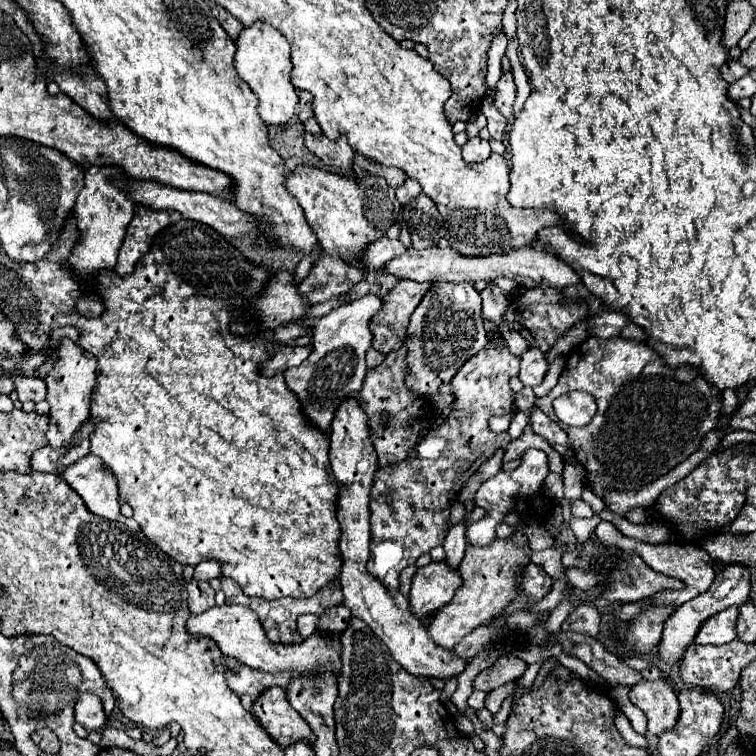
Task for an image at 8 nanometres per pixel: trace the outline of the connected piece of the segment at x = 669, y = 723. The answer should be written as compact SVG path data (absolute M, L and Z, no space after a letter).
M641 681L631 687L631 701L647 715L649 735L659 735L677 723L679 701L667 681Z

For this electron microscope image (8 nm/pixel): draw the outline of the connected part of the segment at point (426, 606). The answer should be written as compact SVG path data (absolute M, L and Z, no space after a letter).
M433 561L417 569L409 591L413 615L425 621L429 615L433 615L433 611L441 609L453 599L457 587L461 587L461 573L459 569L449 569L445 561Z

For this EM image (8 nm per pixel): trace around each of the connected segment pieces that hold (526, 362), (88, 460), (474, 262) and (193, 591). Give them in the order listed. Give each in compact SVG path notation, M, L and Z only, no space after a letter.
M527 349L527 353L521 355L521 371L519 371L521 383L525 387L537 387L541 385L545 373L547 373L545 355L537 349Z
M85 455L81 461L69 465L69 469L63 471L63 479L83 499L85 507L91 513L103 519L125 523L131 529L139 529L133 517L125 517L121 513L121 499L117 493L117 483L113 475L103 469L101 459L93 455Z
M429 247L429 249L407 249L387 265L383 265L383 271L389 275L395 275L397 279L411 279L411 281L421 281L421 283L435 283L435 281L479 281L479 279L497 279L497 277L509 277L517 285L523 287L535 287L535 285L545 285L545 287L569 287L569 285L581 285L581 275L565 265L565 261L557 259L557 255L551 255L541 249L517 249L505 255L489 255L489 257L463 257L451 247L439 249L439 247Z
M191 581L187 585L187 593L189 593L189 611L191 613L203 613L205 609L211 609L215 605L215 591L211 589L209 583L205 581Z

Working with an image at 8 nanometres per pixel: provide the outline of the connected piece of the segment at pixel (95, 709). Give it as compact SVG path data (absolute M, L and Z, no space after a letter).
M81 695L75 705L75 721L87 731L103 729L107 717L103 713L103 701L97 695Z

